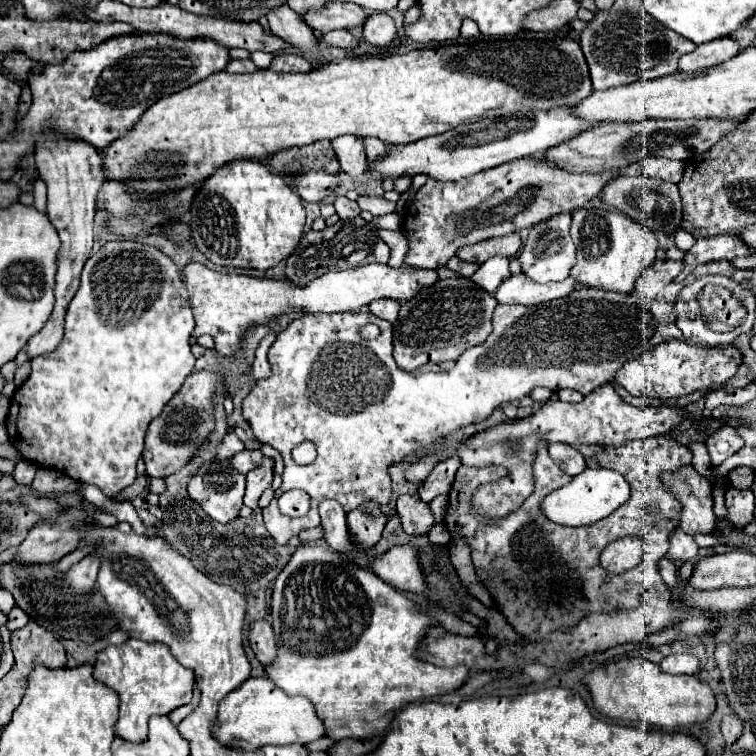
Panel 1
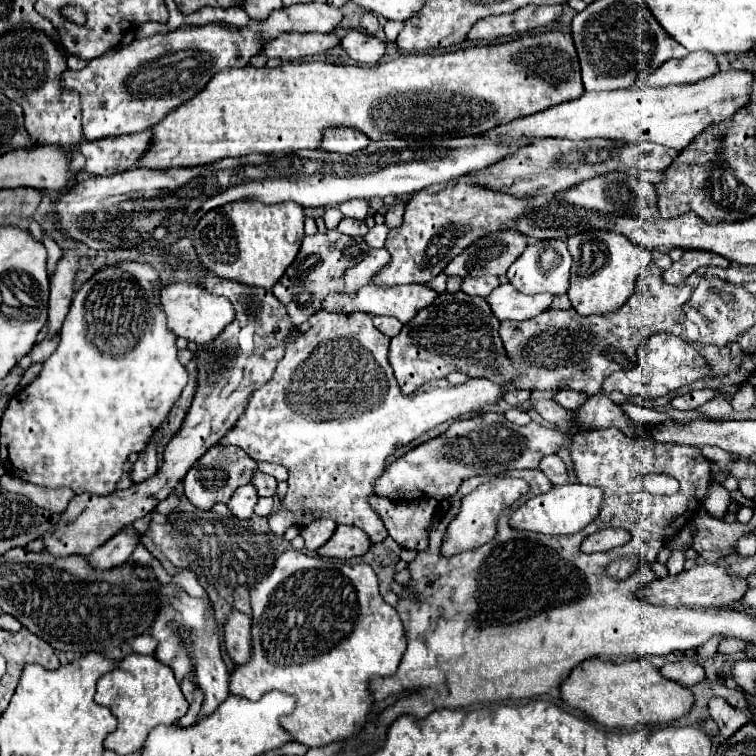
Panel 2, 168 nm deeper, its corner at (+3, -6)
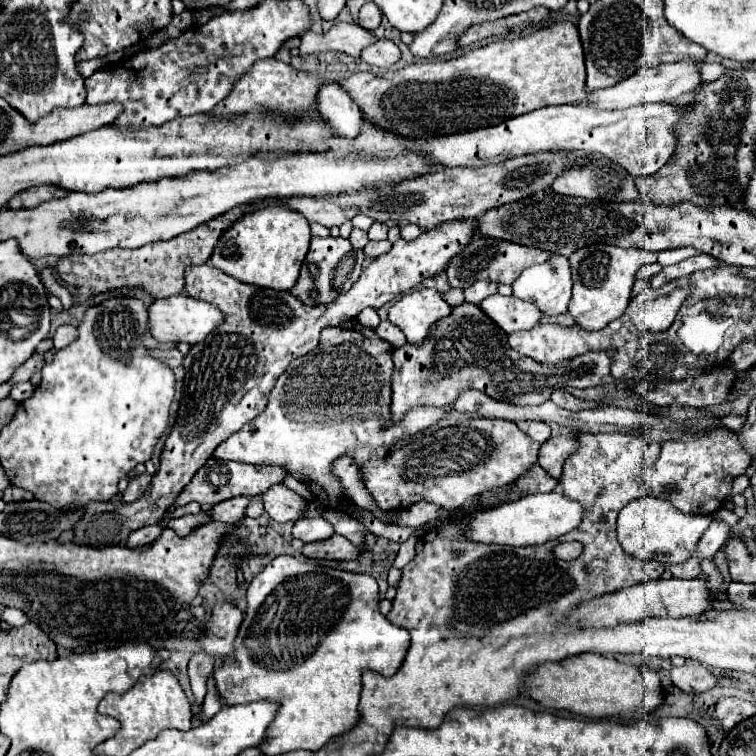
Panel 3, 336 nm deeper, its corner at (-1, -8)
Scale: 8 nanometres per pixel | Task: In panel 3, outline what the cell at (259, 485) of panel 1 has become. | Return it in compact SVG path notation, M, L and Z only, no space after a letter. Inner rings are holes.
M238 496L238 498L230 498L222 504L216 504L210 512L210 522L216 522L216 520L220 520L220 522L238 522L238 520L242 520L248 502L250 502L250 498Z

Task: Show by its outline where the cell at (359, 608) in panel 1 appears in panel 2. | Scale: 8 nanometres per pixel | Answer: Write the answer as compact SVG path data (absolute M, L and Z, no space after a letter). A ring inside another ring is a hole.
M288 550L284 554L278 556L274 568L270 570L270 574L252 590L250 594L252 600L252 638L254 638L254 658L248 664L242 664L236 668L236 672L230 678L230 692L232 694L244 694L248 700L258 700L262 694L270 692L270 690L280 690L286 694L292 694L294 698L298 698L298 706L294 710L294 714L286 716L282 720L282 726L292 734L292 738L296 742L302 742L310 748L314 746L328 746L332 742L338 740L348 740L354 738L364 726L366 726L366 716L374 716L380 714L382 710L386 710L390 704L394 704L398 698L404 698L410 692L402 692L402 694L392 694L390 698L382 700L382 702L374 702L374 694L370 692L370 680L372 676L394 676L398 670L398 662L400 662L400 650L406 650L406 636L404 636L404 626L402 620L396 612L394 606L386 604L378 592L378 580L376 574L370 566L366 564L344 564L344 562L336 562L332 558L322 558L322 556L308 556L300 550Z

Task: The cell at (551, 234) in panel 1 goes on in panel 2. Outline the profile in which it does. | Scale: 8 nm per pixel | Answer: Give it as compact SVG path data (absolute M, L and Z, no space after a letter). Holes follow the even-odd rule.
M550 238L550 240L536 240L510 266L508 280L522 294L550 292L550 294L558 296L558 294L564 294L568 290L570 266L572 266L572 258L570 258L570 252L566 248L566 242L564 240L554 240L554 238Z

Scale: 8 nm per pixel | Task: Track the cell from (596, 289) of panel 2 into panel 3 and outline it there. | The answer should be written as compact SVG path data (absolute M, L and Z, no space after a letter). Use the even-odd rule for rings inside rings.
M598 244L592 248L576 250L570 258L572 268L572 300L568 304L568 312L572 314L574 322L584 330L600 330L608 322L620 318L626 312L630 302L632 284L636 280L636 272L644 264L656 262L656 252L646 252L640 248L618 248L608 244Z

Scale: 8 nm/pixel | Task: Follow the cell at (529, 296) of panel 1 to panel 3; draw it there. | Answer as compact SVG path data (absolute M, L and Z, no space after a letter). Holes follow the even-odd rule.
M502 294L488 296L486 300L480 302L480 308L508 334L518 330L530 330L542 318L540 310L534 304Z

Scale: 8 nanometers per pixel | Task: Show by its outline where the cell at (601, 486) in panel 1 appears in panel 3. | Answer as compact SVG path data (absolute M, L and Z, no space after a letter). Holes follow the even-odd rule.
M532 494L514 502L500 504L496 508L478 510L468 518L464 538L478 544L506 544L506 546L534 546L554 540L570 530L574 530L582 520L582 506L568 500L564 494Z

